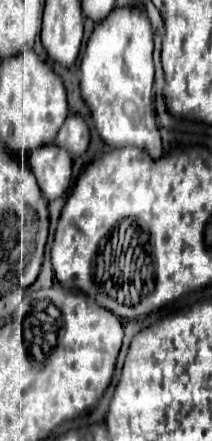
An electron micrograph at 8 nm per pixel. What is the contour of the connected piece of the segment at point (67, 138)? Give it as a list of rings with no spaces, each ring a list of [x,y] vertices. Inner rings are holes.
[[[68,116],[64,126],[60,128],[60,132],[56,136],[56,144],[60,148],[68,150],[72,158],[78,158],[86,152],[88,140],[90,140],[88,126],[80,116]]]

